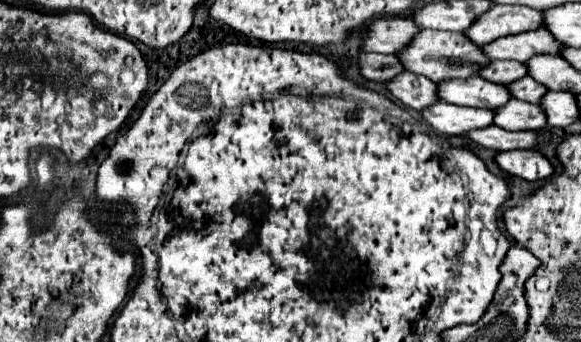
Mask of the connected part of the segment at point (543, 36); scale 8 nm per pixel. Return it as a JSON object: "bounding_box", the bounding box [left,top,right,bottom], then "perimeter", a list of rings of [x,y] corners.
{"bounding_box":[483,28,565,62],"perimeter":[[[541,28],[541,30],[533,30],[533,32],[523,32],[523,34],[515,34],[515,36],[497,38],[495,42],[485,44],[483,50],[487,50],[487,56],[491,60],[511,58],[511,60],[527,62],[527,58],[523,58],[523,56],[533,56],[533,54],[561,56],[565,46],[561,42],[555,42],[555,38],[551,38],[549,30]]]}

